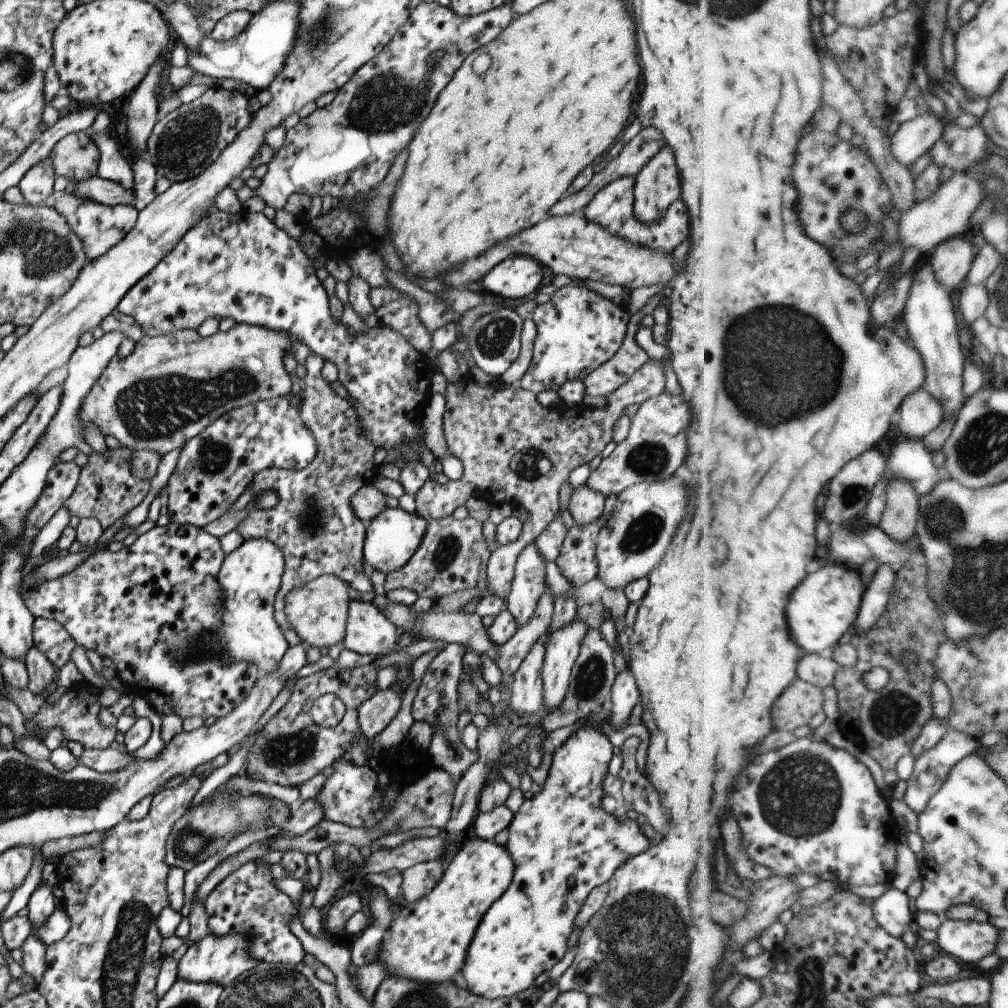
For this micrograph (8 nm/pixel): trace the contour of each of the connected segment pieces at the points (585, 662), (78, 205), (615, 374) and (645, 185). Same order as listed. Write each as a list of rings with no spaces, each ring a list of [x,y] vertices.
[[[587,627],[570,670],[569,684],[562,705],[540,719],[540,727],[543,732],[549,733],[559,727],[569,726],[576,720],[585,719],[591,712],[599,711],[603,701],[609,698],[610,686],[616,676],[610,646],[597,629]]]
[[[71,182],[61,193],[55,195],[55,202],[52,207],[63,216],[71,230],[81,239],[85,258],[89,261],[117,244],[133,228],[138,213],[132,204],[107,206],[82,197],[76,197],[72,193]]]
[[[655,293],[648,298],[645,305],[634,314],[630,314],[624,337],[619,348],[603,364],[594,368],[584,380],[584,393],[587,396],[607,396],[616,388],[625,384],[629,377],[647,362],[647,355],[635,343],[633,335],[640,326],[643,315],[651,315],[662,298],[662,293]]]
[[[664,144],[634,176],[634,201],[632,211],[641,223],[661,218],[667,208],[680,198],[680,178],[672,150]]]

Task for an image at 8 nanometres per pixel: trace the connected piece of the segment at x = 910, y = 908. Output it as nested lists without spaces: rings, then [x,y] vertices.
[[[891,888],[873,901],[872,912],[878,923],[893,936],[900,937],[907,929],[915,929],[914,901],[901,890]]]

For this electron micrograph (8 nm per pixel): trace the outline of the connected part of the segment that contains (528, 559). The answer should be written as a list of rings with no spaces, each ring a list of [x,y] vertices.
[[[534,542],[525,545],[516,556],[509,595],[504,602],[506,610],[515,619],[517,630],[532,616],[535,605],[543,594],[545,563],[534,547]]]

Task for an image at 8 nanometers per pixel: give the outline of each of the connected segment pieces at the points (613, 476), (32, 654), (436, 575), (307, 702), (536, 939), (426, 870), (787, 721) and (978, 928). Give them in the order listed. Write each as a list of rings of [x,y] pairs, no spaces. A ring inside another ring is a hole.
[[[663,391],[660,395],[648,398],[638,404],[637,411],[630,420],[628,435],[621,442],[613,445],[612,450],[589,473],[584,482],[587,488],[593,489],[605,498],[621,492],[628,486],[636,485],[637,483],[662,481],[672,477],[675,473],[681,472],[682,462],[687,450],[686,428],[687,422],[689,422],[689,408],[687,408],[686,402],[679,393],[678,396],[669,396],[669,393],[671,392]]]
[[[31,647],[24,654],[24,665],[28,674],[26,688],[34,695],[40,695],[54,681],[56,668],[43,656],[37,647]]]
[[[451,516],[432,520],[427,523],[423,538],[411,558],[397,571],[386,574],[384,590],[407,589],[429,600],[449,596],[457,590],[485,590],[485,567],[489,555],[480,522],[469,516],[460,521]]]
[[[360,665],[351,668],[328,667],[312,675],[298,678],[292,686],[292,693],[276,714],[261,727],[255,735],[248,753],[244,758],[244,775],[268,784],[279,786],[298,786],[319,771],[326,771],[359,738],[357,722],[358,706],[377,692],[375,666]],[[331,693],[344,706],[344,713],[337,726],[322,727],[314,722],[310,708],[317,697]]]
[[[582,723],[552,752],[539,791],[524,799],[506,828],[508,841],[504,847],[515,865],[512,881],[501,898],[483,913],[467,945],[466,958],[459,972],[466,989],[474,995],[498,999],[515,996],[523,988],[533,985],[539,973],[549,971],[557,960],[563,958],[577,911],[589,891],[606,883],[620,864],[650,845],[650,833],[641,831],[635,815],[618,820],[601,807],[601,798],[605,796],[602,782],[608,774],[607,764],[613,754],[613,747],[601,731],[601,725]]]
[[[430,860],[414,864],[402,870],[400,904],[411,904],[425,896],[441,878],[444,866],[439,860]]]
[[[795,680],[795,684],[775,704],[775,724],[779,730],[792,731],[807,726],[815,714],[823,710],[823,692],[807,681]]]
[[[947,918],[936,931],[939,950],[967,964],[977,964],[985,956],[994,954],[1001,938],[1001,930],[991,921],[980,923]]]

